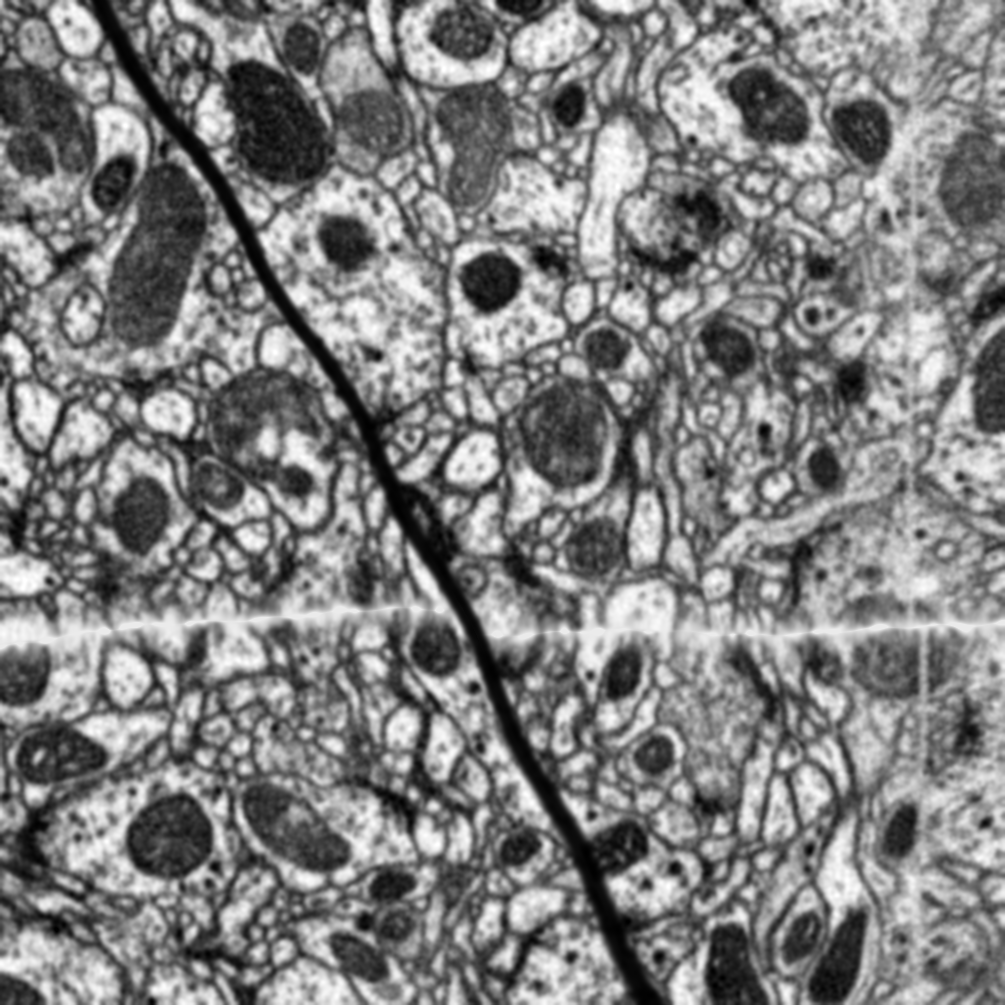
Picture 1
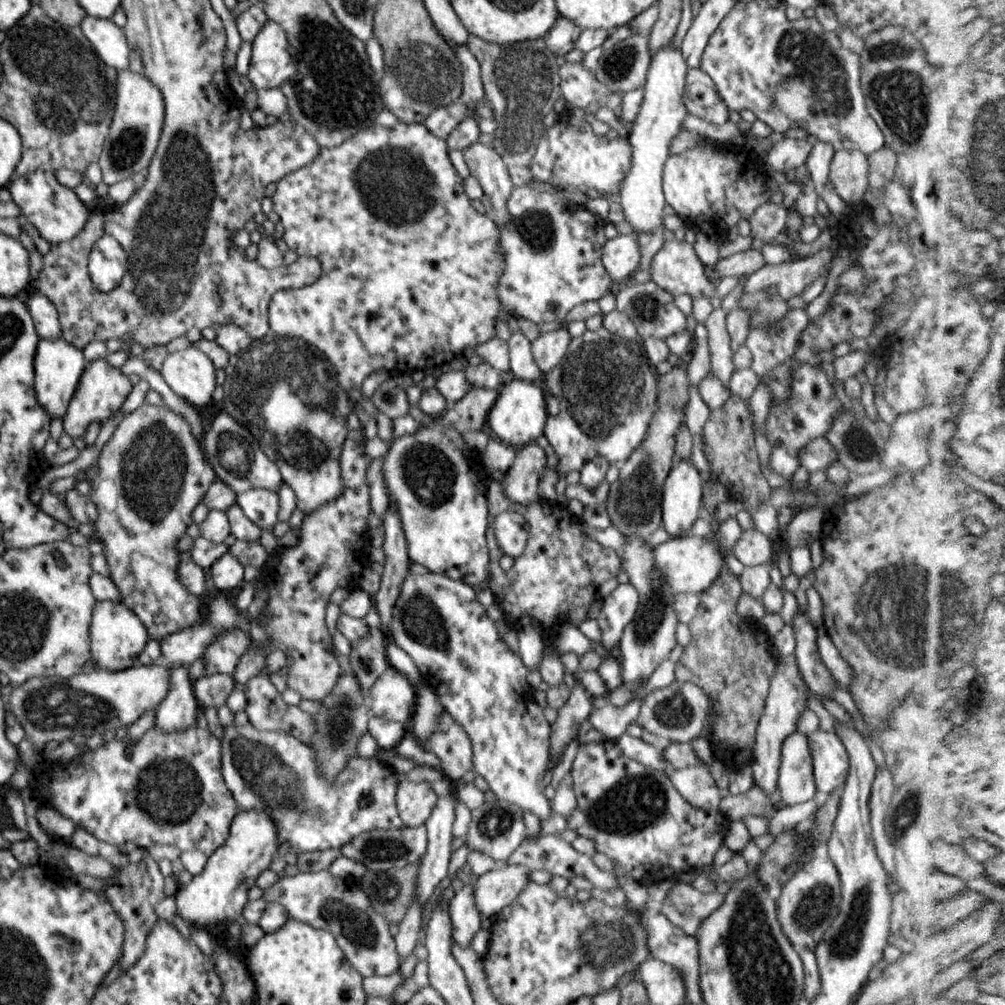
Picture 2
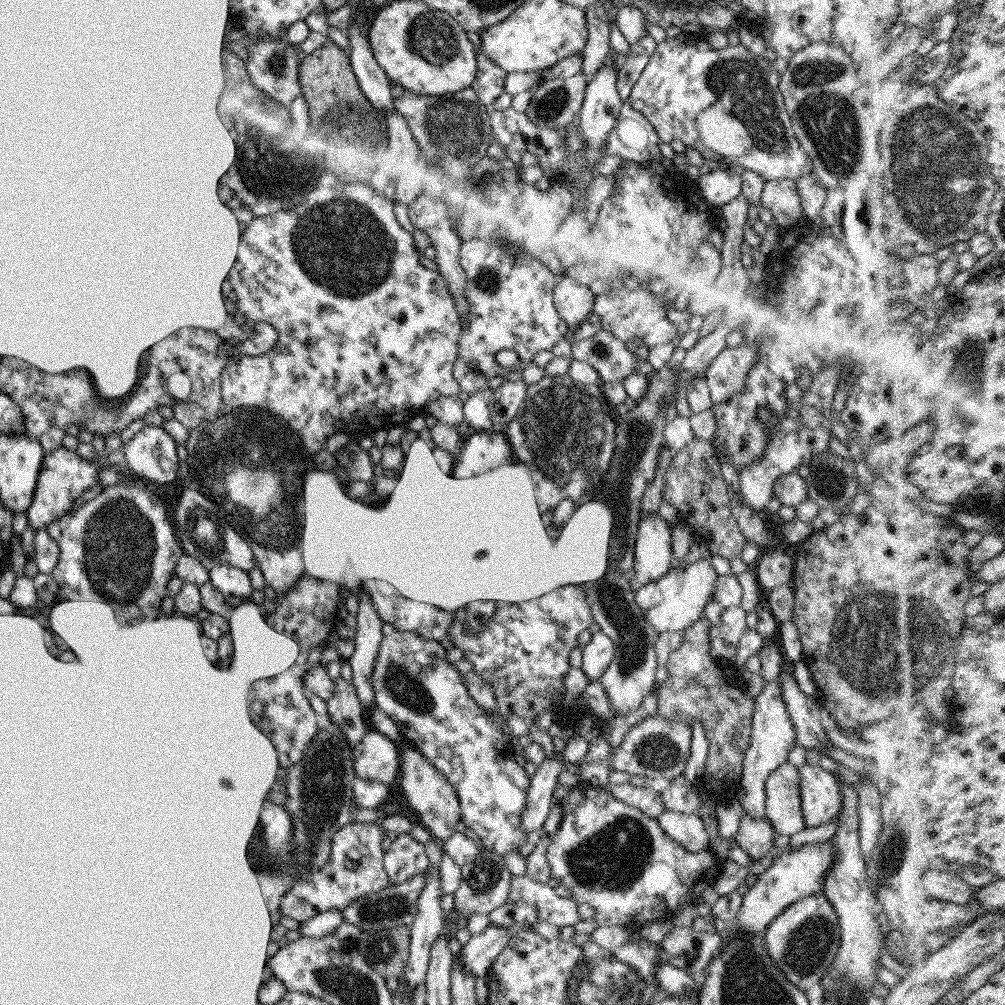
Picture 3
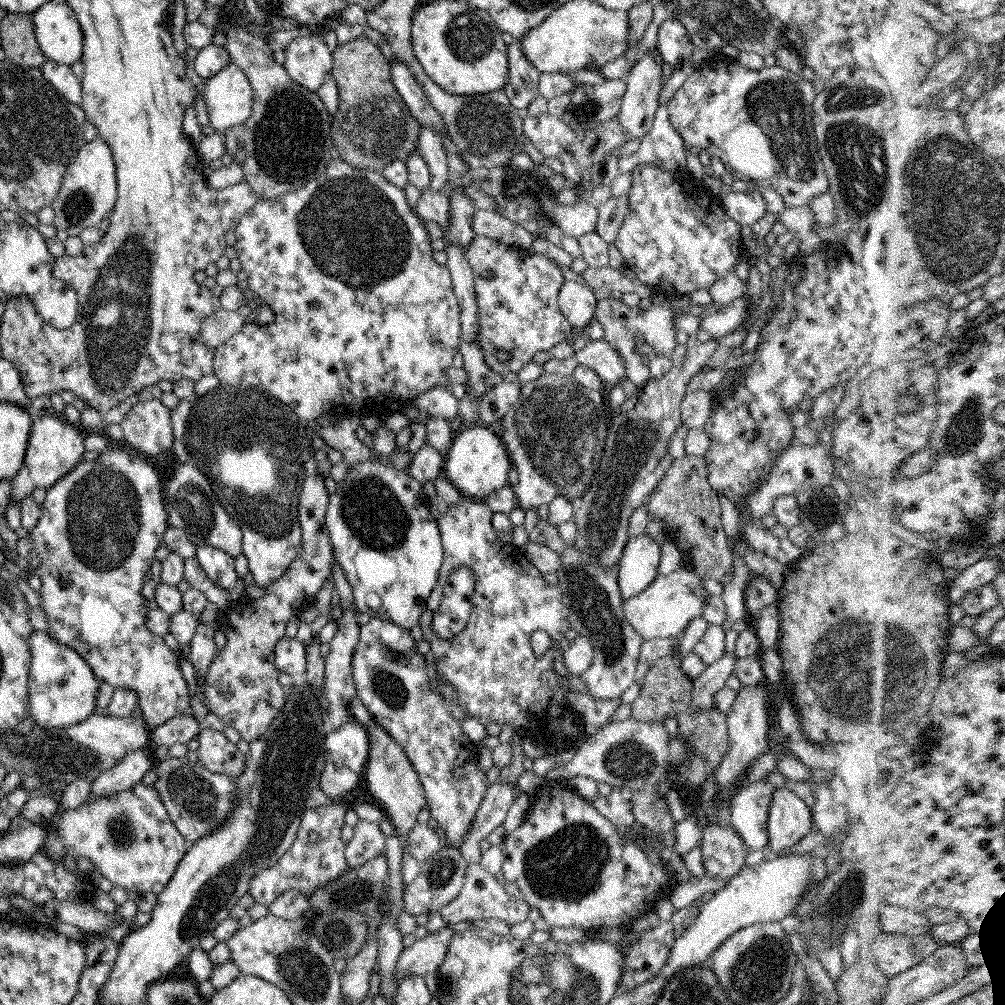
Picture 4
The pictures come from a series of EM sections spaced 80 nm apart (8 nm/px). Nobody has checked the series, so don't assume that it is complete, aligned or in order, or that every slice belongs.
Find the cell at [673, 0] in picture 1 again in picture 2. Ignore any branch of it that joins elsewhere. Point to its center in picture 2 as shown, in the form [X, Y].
[715, 11]

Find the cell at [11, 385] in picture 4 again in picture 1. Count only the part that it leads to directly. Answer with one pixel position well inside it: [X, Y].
[19, 357]

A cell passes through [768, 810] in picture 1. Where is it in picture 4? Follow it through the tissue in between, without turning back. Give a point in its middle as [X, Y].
[749, 809]

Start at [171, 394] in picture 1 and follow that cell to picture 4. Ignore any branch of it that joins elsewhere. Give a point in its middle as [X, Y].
[148, 429]

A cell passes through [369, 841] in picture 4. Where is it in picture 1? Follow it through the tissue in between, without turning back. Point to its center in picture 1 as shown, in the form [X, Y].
[431, 837]

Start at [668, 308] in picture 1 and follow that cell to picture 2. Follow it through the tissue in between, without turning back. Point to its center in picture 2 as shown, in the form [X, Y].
[744, 265]

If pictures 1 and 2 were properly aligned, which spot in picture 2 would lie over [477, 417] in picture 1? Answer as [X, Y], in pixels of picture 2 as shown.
[516, 369]

